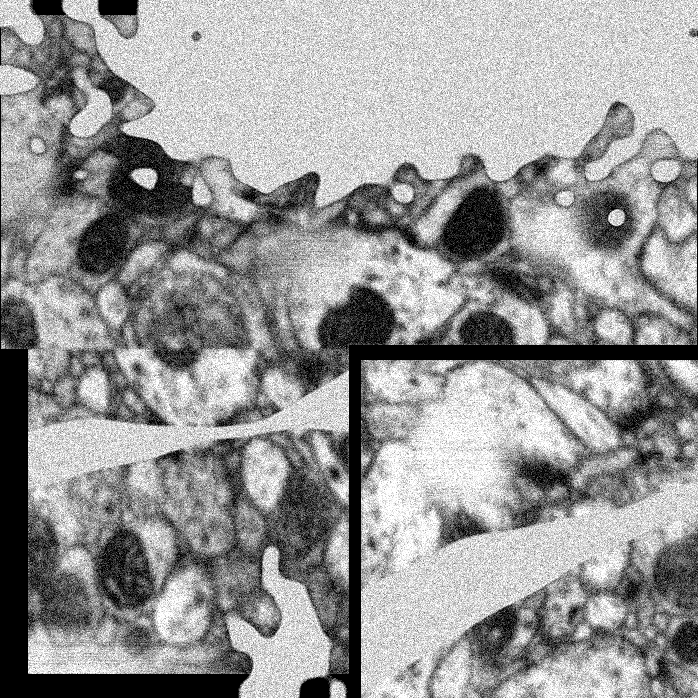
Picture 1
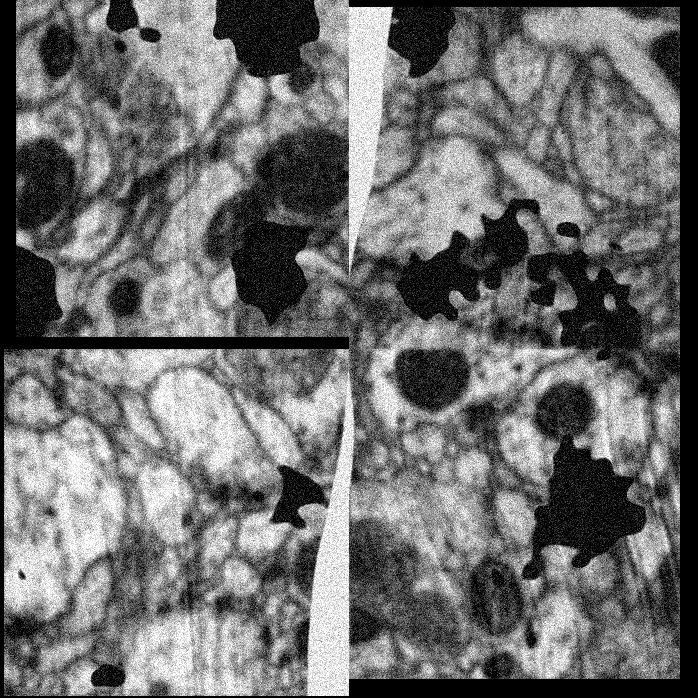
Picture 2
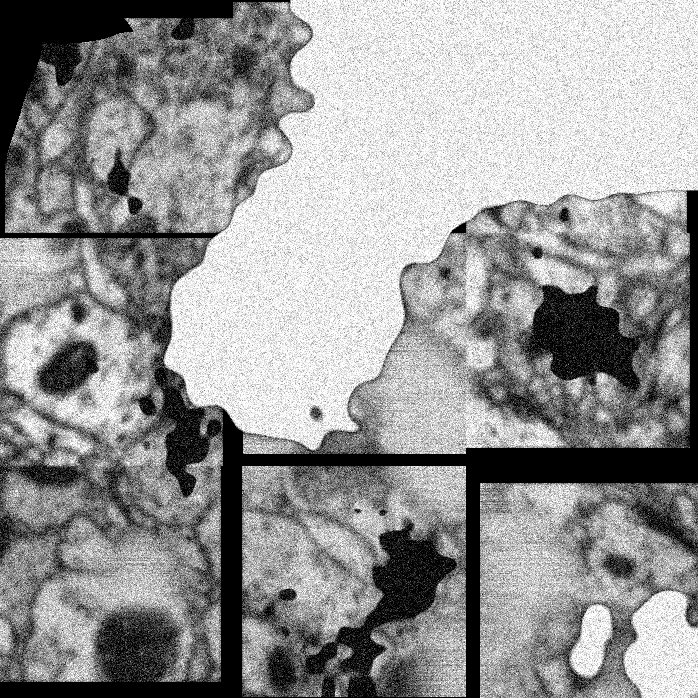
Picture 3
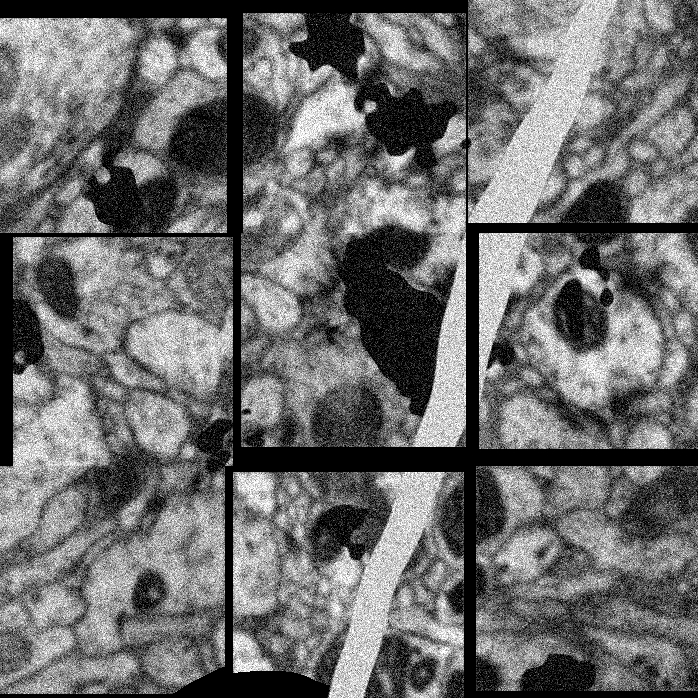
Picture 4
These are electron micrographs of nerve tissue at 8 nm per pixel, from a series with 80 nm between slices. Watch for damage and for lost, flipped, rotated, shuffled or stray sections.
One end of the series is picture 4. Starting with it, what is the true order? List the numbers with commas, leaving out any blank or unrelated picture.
4, 1, 2, 3

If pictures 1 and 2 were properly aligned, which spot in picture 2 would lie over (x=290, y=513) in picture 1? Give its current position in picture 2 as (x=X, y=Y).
(x=661, y=585)

